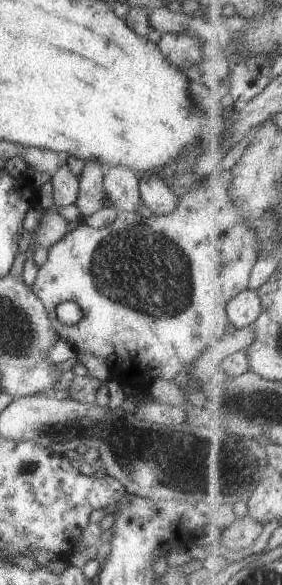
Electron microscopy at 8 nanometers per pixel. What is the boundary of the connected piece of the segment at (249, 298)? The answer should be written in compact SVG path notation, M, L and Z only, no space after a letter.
M246 290L228 304L228 315L235 330L241 330L256 323L263 312L262 300L258 290Z

